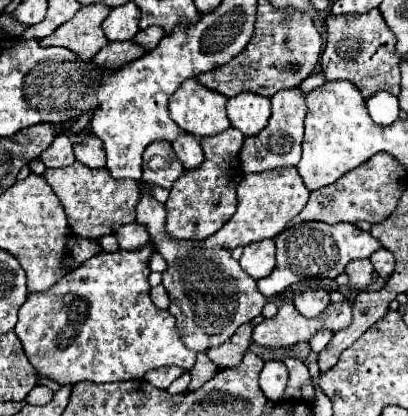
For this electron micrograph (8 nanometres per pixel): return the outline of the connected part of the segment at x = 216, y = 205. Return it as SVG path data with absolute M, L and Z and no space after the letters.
M227 128L215 136L201 138L203 164L197 170L185 170L181 178L171 188L167 208L165 228L171 238L177 240L205 240L215 234L237 210L237 186L243 178L239 166L239 150L243 146L243 134L237 128Z

